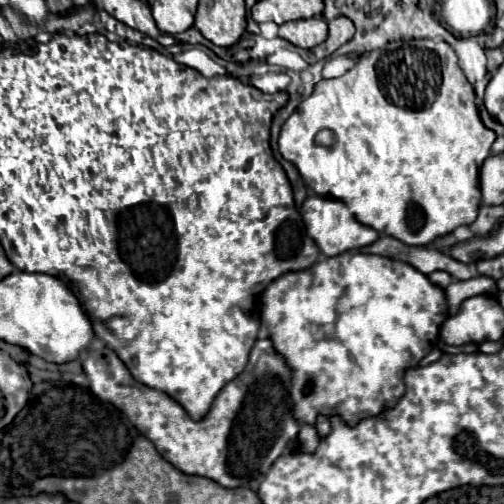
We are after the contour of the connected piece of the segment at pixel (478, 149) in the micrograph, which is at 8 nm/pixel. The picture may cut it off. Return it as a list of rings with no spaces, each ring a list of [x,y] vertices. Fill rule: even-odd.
[[[427,39],[421,45],[409,45],[409,41],[399,41],[399,43],[393,43],[393,45],[387,45],[385,49],[369,51],[367,55],[359,57],[355,67],[349,69],[345,75],[341,75],[337,79],[321,79],[315,85],[313,93],[305,101],[301,101],[301,105],[283,123],[281,135],[279,135],[279,153],[297,167],[299,175],[303,177],[303,181],[313,191],[317,191],[323,197],[333,197],[333,199],[345,201],[347,207],[351,209],[351,213],[363,225],[369,225],[375,231],[391,235],[391,237],[407,243],[407,245],[429,245],[433,239],[451,233],[455,227],[469,225],[469,223],[475,221],[475,217],[479,213],[479,205],[481,205],[481,199],[479,199],[481,197],[479,169],[481,169],[483,159],[489,155],[493,141],[495,141],[495,133],[491,129],[487,129],[483,125],[481,117],[479,117],[479,111],[475,107],[473,87],[469,85],[461,67],[457,65],[455,51],[441,39]],[[325,127],[331,129],[337,137],[335,145],[331,145],[331,147],[319,147],[319,145],[313,143],[313,137],[317,135],[317,131],[321,131]]]

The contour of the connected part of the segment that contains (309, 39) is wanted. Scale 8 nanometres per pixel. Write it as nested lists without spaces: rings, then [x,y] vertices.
[[[311,17],[311,19],[297,19],[297,21],[287,21],[279,27],[279,37],[287,39],[289,43],[303,47],[303,49],[313,49],[327,37],[327,21],[323,17]]]

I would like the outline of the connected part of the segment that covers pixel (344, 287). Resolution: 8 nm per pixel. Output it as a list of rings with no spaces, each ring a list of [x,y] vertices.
[[[341,253],[337,257],[329,257],[323,263],[317,263],[305,271],[297,271],[297,273],[287,273],[283,277],[279,277],[277,281],[273,281],[267,291],[261,297],[261,307],[259,307],[259,315],[261,321],[269,327],[269,339],[273,341],[275,349],[287,359],[289,367],[293,369],[293,381],[291,381],[291,399],[293,399],[293,413],[301,423],[315,423],[315,417],[319,413],[325,415],[341,415],[345,419],[347,425],[355,425],[359,419],[369,417],[369,415],[377,415],[387,407],[393,407],[401,395],[405,393],[405,385],[403,385],[403,373],[411,367],[417,367],[417,363],[421,361],[421,357],[425,357],[435,341],[437,341],[437,333],[441,323],[449,317],[449,307],[447,307],[447,299],[445,299],[445,291],[437,285],[433,285],[427,275],[423,275],[421,271],[413,269],[411,265],[405,265],[403,261],[395,261],[389,257],[381,257],[381,255],[367,255],[367,253]]]

